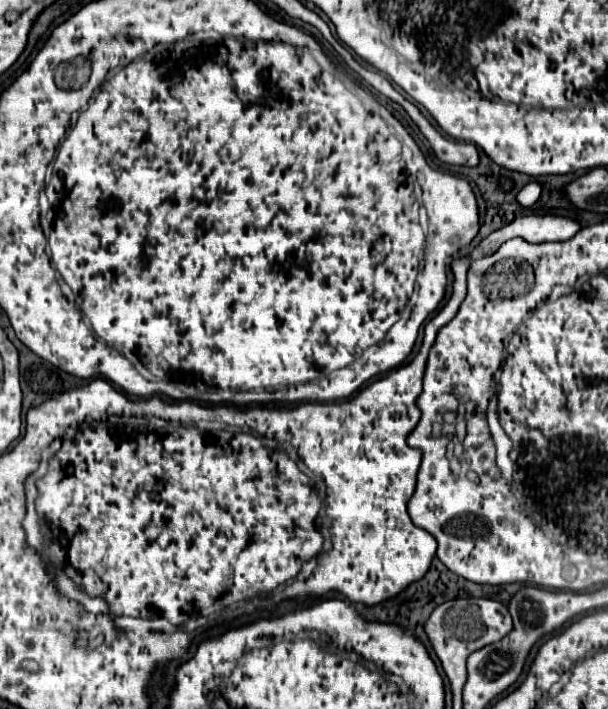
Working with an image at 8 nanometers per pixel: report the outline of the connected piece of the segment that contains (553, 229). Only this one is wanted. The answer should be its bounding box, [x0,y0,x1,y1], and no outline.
[471,215,581,259]

